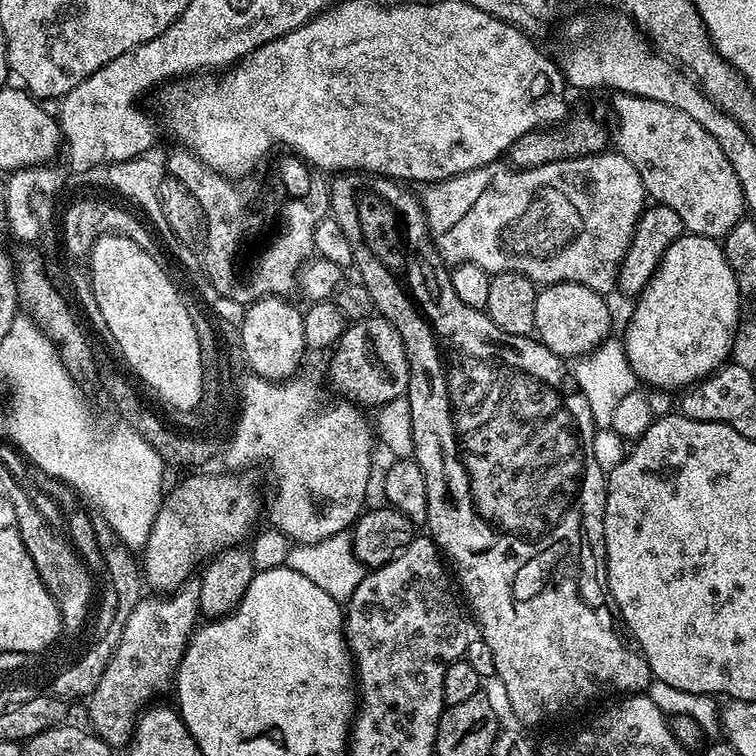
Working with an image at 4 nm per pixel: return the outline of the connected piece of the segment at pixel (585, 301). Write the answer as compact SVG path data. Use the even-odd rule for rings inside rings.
M549 284L536 293L534 302L535 335L561 358L579 358L604 343L612 328L612 316L601 293L581 284Z

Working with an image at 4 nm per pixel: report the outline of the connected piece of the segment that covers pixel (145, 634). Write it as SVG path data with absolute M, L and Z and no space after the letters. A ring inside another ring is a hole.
M196 578L185 580L174 592L148 594L139 600L130 618L126 618L121 641L101 681L86 700L87 723L101 740L105 740L109 746L123 746L131 740L140 713L157 698L163 697L160 695L167 688L169 691L173 687L188 638L201 616L200 581Z

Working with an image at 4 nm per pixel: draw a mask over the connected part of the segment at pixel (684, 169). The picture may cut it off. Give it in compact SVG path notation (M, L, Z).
M625 92L613 95L611 98L613 99L612 112L616 115L616 132L614 128L615 151L624 155L626 162L630 162L630 166L634 166L634 170L638 170L638 178L642 178L645 193L655 203L670 206L670 210L674 210L674 214L678 214L678 218L684 223L685 229L691 235L708 236L714 241L719 241L739 220L745 219L744 195L742 194L742 186L738 182L738 174L734 174L734 166L730 166L730 161L726 159L726 154L722 154L718 142L714 142L714 138L710 138L710 134L706 134L706 130L702 130L702 126L698 126L698 122L694 122L694 118L690 118L690 114L682 114L682 110L674 110L674 106L666 106L666 102L654 102L650 98L631 96Z

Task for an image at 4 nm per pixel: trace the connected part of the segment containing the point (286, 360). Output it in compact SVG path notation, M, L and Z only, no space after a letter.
M265 296L245 307L244 321L238 327L244 356L255 375L267 380L287 380L301 371L300 359L306 355L304 346L304 314L291 304L291 299Z

